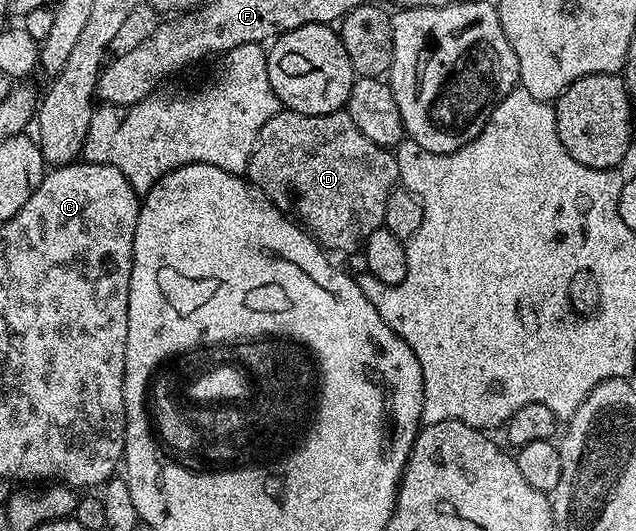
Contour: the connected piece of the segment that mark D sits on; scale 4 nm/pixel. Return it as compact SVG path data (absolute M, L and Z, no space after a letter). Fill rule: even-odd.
M280 110L260 130L254 153L250 155L248 179L255 184L281 212L289 214L305 228L323 249L335 248L340 254L357 252L372 230L384 225L384 206L388 194L399 187L398 157L391 149L376 146L364 138L344 110L332 114L300 114Z

